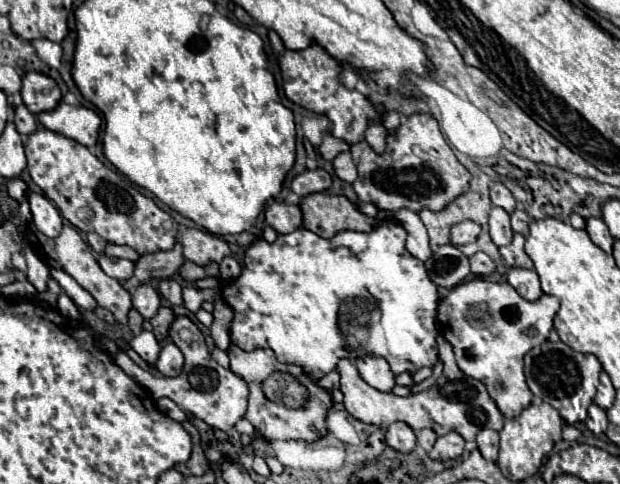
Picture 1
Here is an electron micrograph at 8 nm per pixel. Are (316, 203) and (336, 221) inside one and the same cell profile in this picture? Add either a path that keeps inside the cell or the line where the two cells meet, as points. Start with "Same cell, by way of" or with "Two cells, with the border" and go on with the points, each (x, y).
Same cell, by way of (323, 217)

